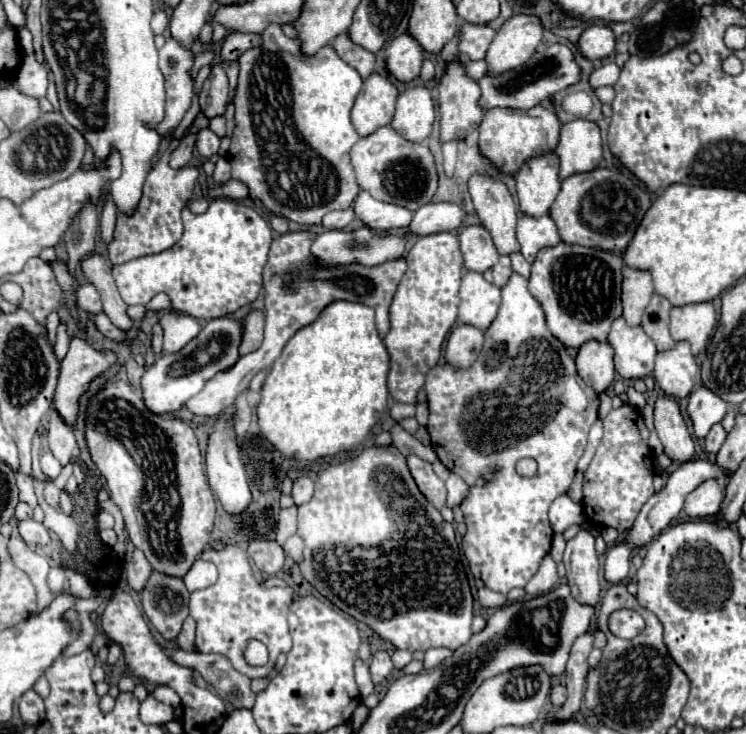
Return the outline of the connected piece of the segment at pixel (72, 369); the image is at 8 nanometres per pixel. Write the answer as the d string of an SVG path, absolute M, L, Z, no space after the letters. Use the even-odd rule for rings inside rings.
M72 338L70 350L60 364L60 380L52 402L66 424L76 422L78 396L88 388L90 380L102 374L116 356L112 352L98 352L88 340Z

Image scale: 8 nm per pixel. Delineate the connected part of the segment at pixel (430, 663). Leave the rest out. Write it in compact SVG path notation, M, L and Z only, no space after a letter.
M430 648L424 652L424 668L434 668L448 656L452 656L452 650L448 648Z

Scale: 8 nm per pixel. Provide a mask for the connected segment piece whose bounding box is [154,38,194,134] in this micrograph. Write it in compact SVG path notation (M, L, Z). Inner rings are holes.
M168 38L160 50L160 70L166 76L166 118L162 124L154 126L160 134L170 134L182 120L184 112L192 104L194 80L190 78L190 68L194 54L182 48L174 38Z

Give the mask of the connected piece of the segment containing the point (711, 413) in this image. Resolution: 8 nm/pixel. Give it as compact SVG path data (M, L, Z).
M702 386L694 390L688 398L688 416L692 420L696 438L704 438L712 424L720 422L726 416L728 408L730 404L720 400L720 396L716 396L710 388Z

